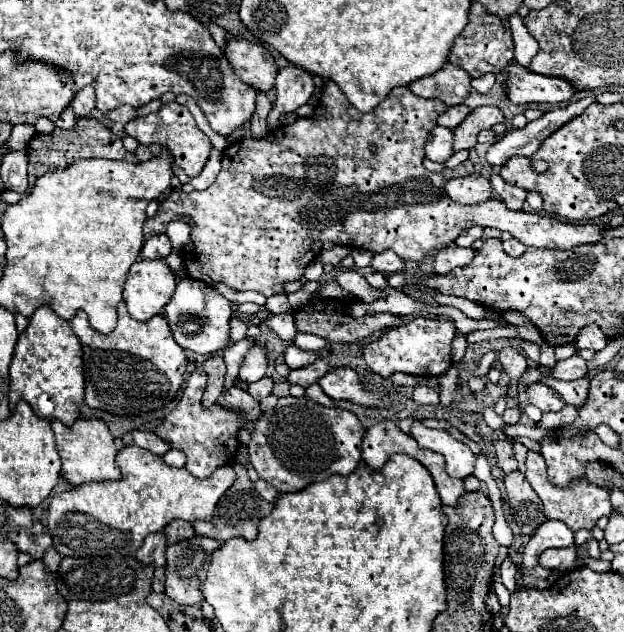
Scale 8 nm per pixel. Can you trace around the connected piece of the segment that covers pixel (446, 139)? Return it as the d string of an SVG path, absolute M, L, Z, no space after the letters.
M436 127L426 143L426 157L438 163L444 163L454 151L452 151L454 131L448 127Z

